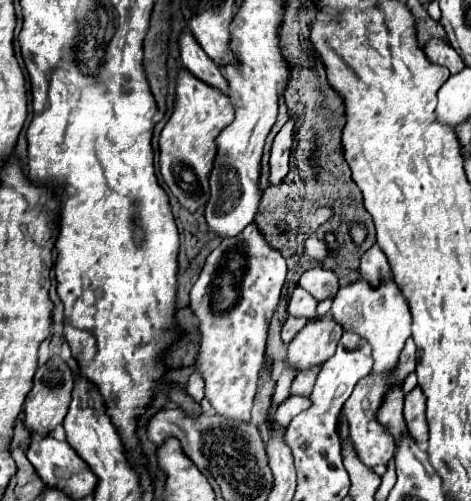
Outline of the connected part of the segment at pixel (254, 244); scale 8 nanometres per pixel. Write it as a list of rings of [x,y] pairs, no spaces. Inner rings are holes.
[[[255,224],[251,228],[245,228],[241,236],[235,236],[235,240],[221,240],[217,250],[213,250],[207,256],[207,262],[199,274],[199,280],[191,288],[191,308],[197,314],[201,322],[201,354],[197,362],[197,370],[205,378],[205,398],[211,402],[217,414],[227,418],[251,418],[251,406],[253,398],[259,386],[259,370],[263,366],[263,354],[265,354],[265,340],[271,316],[277,308],[281,288],[285,282],[285,260],[279,252],[275,252],[263,238],[259,236],[259,230]]]

